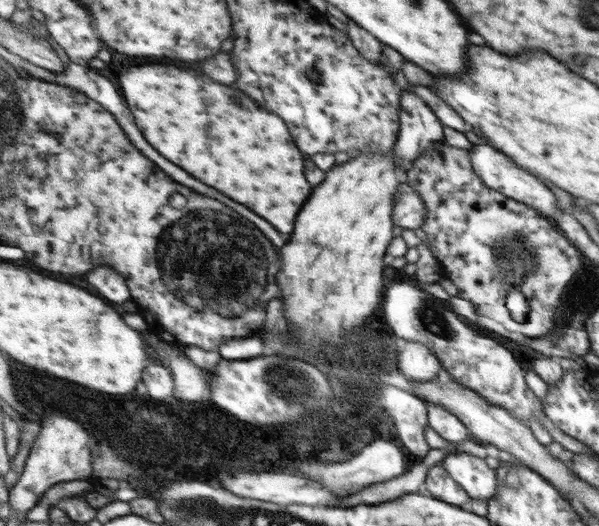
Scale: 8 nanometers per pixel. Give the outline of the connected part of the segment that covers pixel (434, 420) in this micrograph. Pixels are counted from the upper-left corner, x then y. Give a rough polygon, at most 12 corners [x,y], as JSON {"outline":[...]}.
{"outline":[[427,404],[427,419],[449,445],[469,437],[467,426],[441,405]]}

